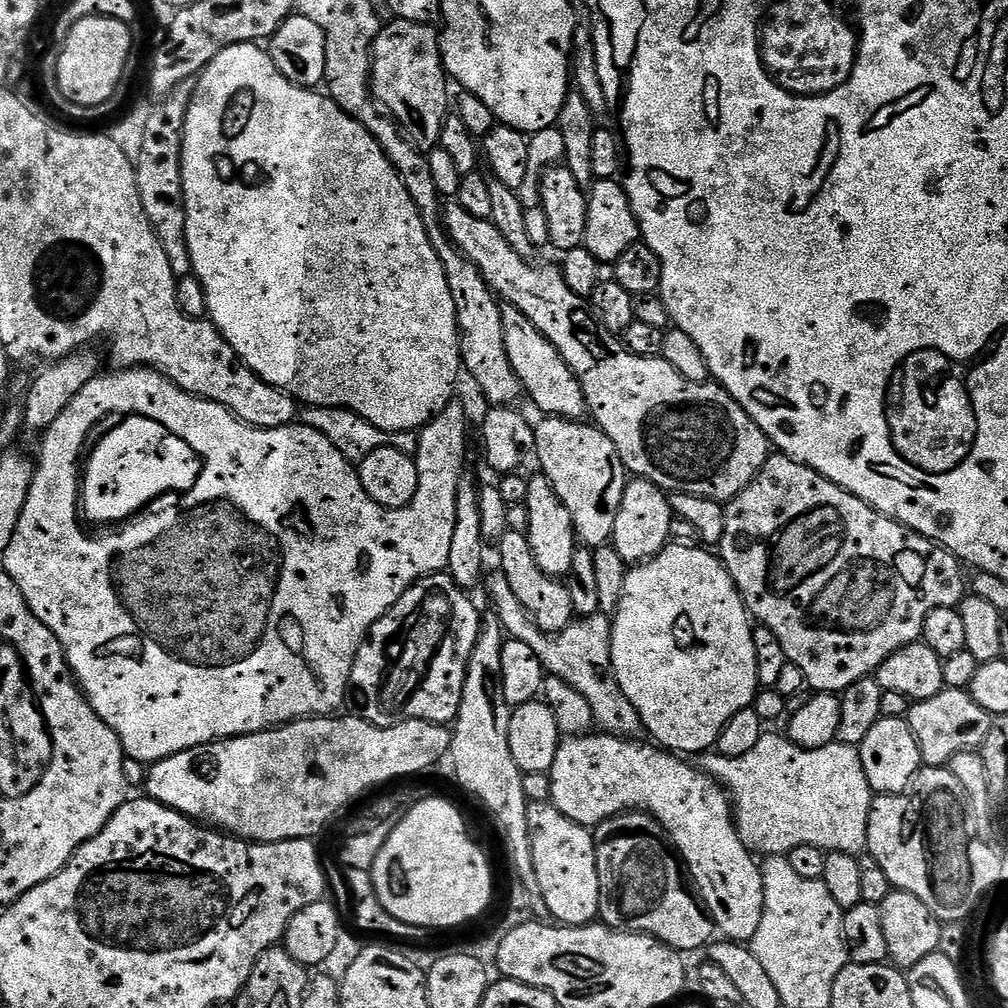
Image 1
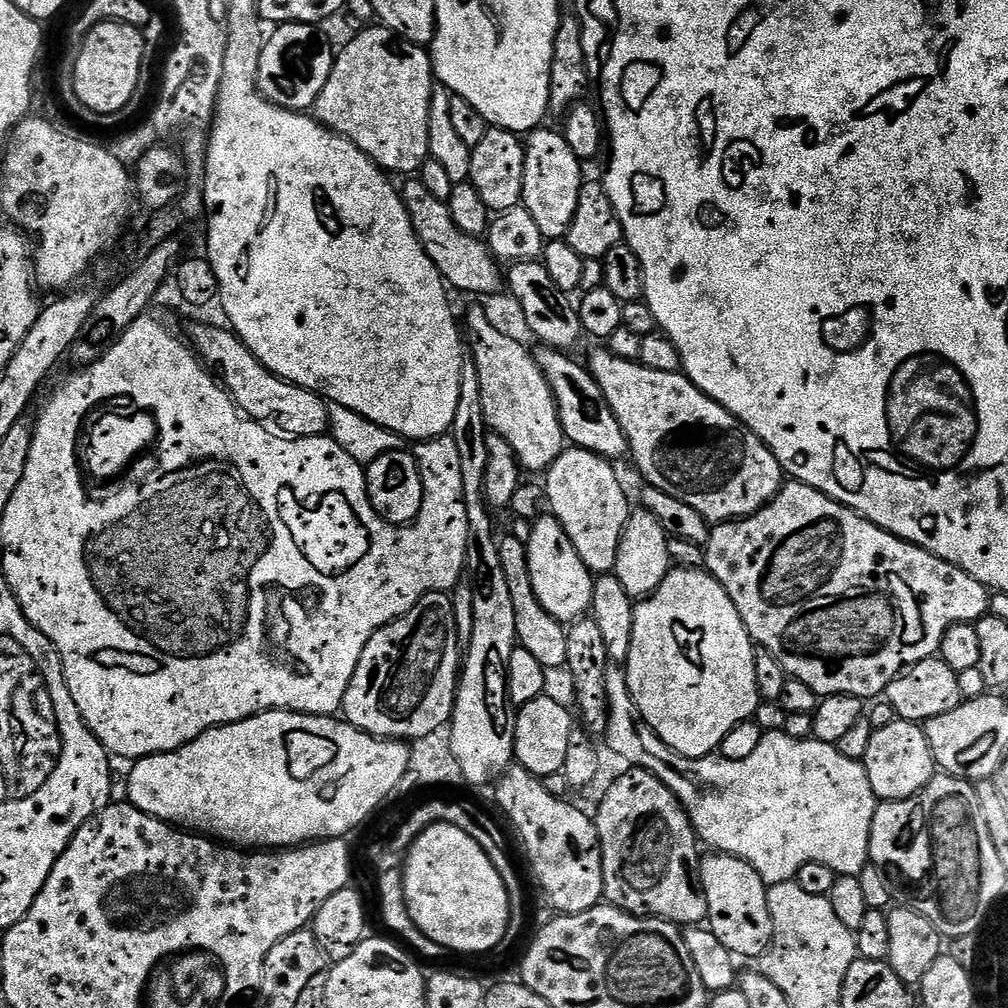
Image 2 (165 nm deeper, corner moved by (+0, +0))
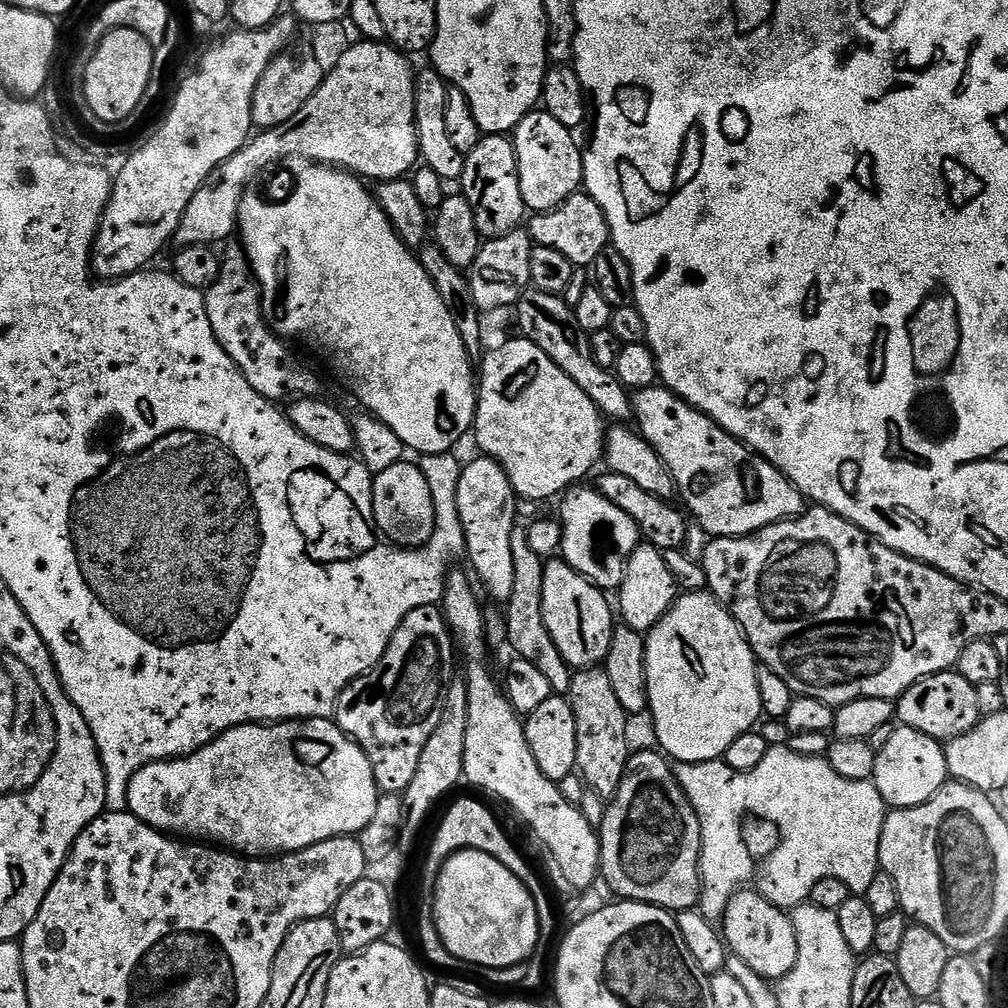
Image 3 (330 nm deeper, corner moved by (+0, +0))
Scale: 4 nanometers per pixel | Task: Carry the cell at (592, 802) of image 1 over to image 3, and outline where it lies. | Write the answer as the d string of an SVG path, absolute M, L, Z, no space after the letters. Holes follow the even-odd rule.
M741 890L730 898L724 911L722 935L731 955L742 958L742 962L746 962L746 966L763 980L777 982L794 970L798 938L794 934L791 915L783 908L775 908L755 890Z

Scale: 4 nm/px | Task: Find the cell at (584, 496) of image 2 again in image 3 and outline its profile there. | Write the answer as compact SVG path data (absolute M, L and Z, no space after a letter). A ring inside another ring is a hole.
M584 487L569 488L559 501L562 559L597 588L616 590L624 577L630 554L641 543L640 528L626 510L618 510L618 506L614 506L614 502L606 499L595 487Z

